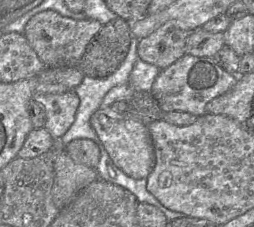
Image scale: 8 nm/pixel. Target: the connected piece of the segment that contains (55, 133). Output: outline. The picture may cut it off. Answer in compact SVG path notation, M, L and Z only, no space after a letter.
M73 90L35 92L32 99L45 109L43 126L55 140L59 140L71 127L79 106L79 97Z

